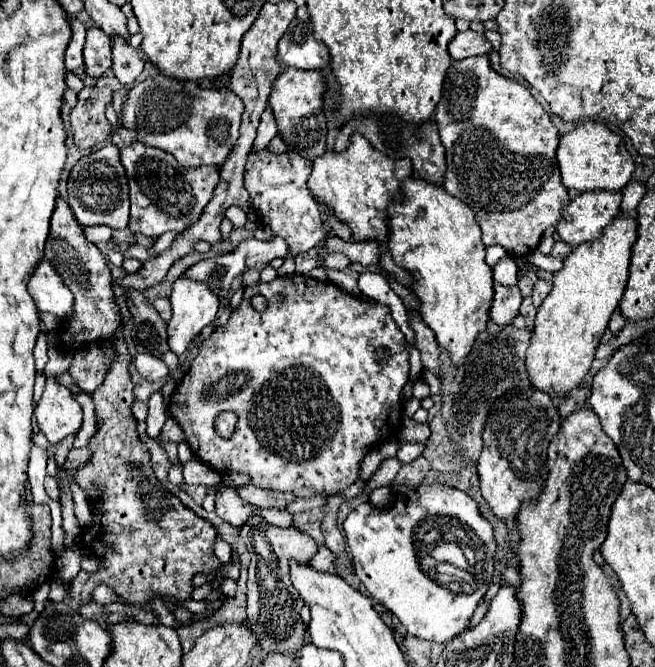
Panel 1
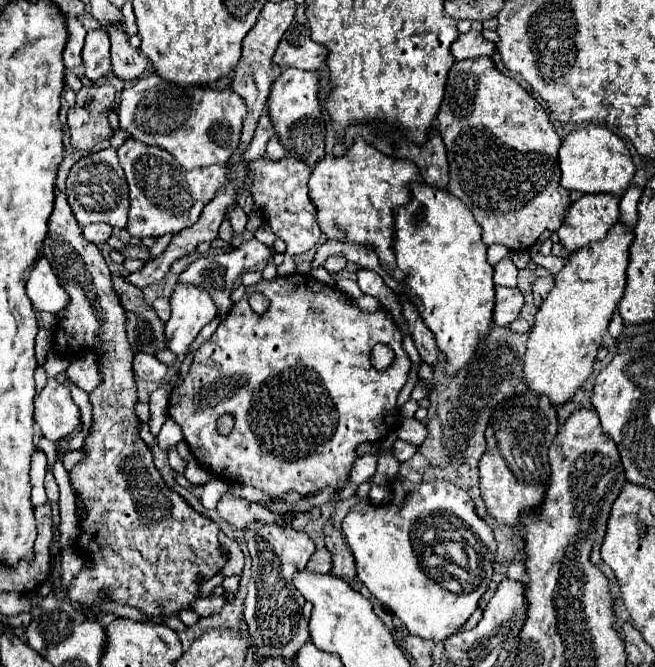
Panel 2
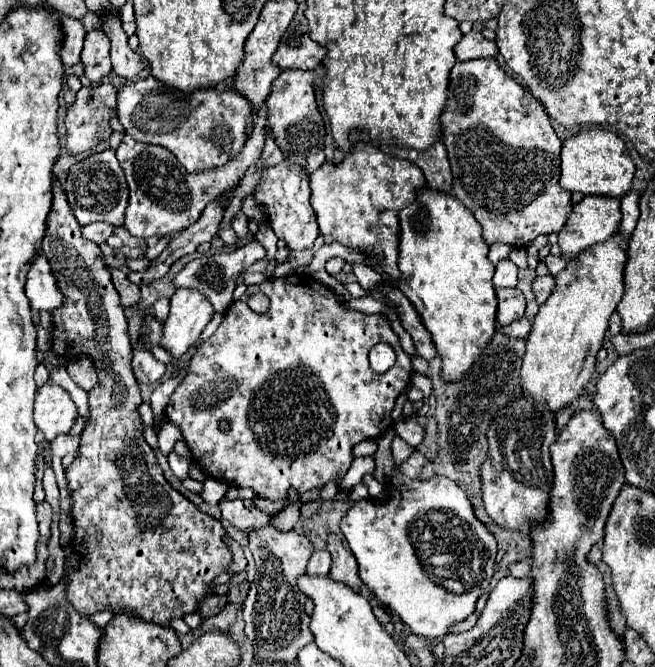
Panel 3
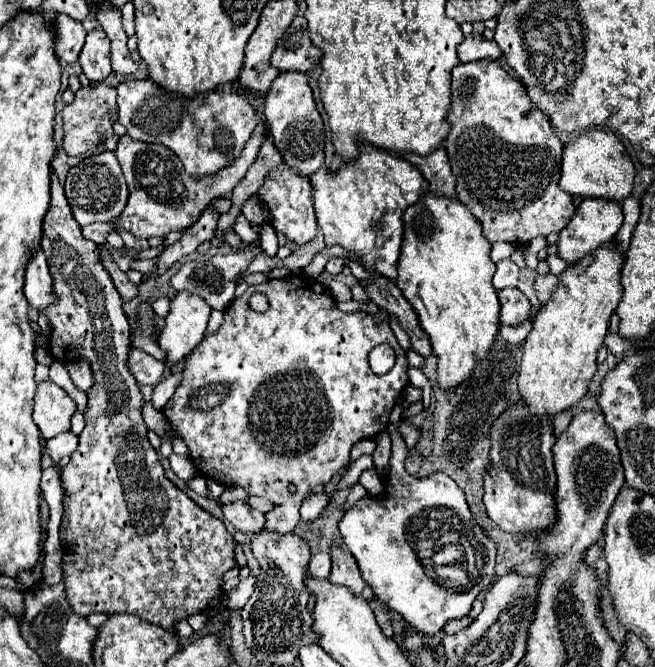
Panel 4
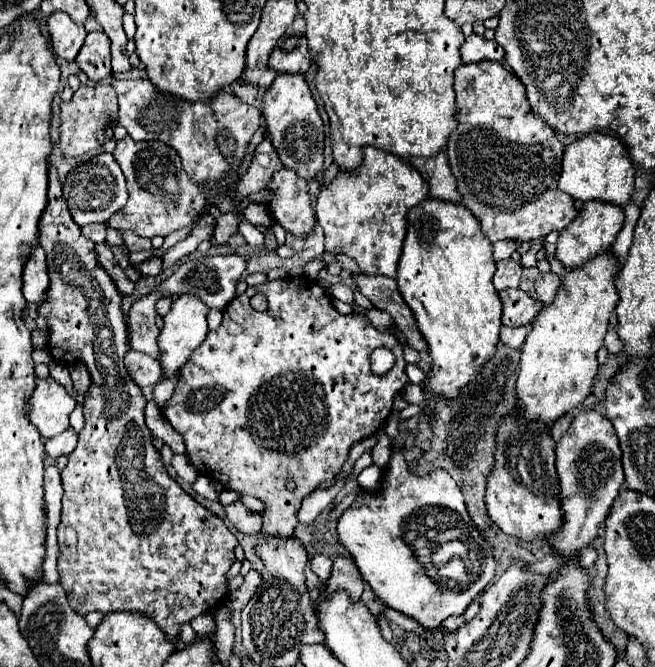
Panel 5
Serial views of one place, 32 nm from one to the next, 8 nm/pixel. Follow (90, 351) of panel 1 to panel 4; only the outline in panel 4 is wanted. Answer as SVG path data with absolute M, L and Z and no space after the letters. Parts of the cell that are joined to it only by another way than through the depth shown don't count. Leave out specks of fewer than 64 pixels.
M78 360L78 362L70 362L66 368L68 368L70 378L72 378L72 382L76 384L76 388L88 392L88 388L94 384L90 366L88 366L84 360Z

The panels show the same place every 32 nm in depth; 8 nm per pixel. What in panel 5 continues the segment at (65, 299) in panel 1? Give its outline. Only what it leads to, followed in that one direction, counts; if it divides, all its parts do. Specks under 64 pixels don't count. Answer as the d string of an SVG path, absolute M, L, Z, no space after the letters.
M32 246L32 254L24 264L22 280L24 280L22 292L28 304L42 302L44 292L48 288L48 270L46 270L46 258L42 246Z

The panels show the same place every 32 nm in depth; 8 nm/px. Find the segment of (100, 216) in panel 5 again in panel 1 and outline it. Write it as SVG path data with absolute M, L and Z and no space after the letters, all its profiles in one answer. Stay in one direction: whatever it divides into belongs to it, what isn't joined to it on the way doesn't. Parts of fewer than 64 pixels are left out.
M114 144L104 146L84 158L80 158L70 170L68 178L68 204L82 226L106 224L110 228L128 226L128 180L118 158L118 148Z

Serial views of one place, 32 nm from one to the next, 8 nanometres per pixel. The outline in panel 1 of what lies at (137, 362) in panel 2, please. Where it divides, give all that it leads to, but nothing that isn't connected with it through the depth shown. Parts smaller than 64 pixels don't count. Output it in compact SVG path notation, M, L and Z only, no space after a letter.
M138 354L134 358L134 366L138 370L138 374L148 380L148 382L156 382L156 380L164 380L168 376L168 366L164 362L160 362L156 356L152 354Z

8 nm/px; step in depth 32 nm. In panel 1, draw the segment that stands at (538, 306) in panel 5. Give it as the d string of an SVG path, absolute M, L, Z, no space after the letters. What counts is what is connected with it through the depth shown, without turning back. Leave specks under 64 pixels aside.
M494 286L494 302L492 302L492 310L490 310L490 318L498 324L498 326L506 326L514 320L514 316L518 314L522 306L522 294L518 290L518 286Z

